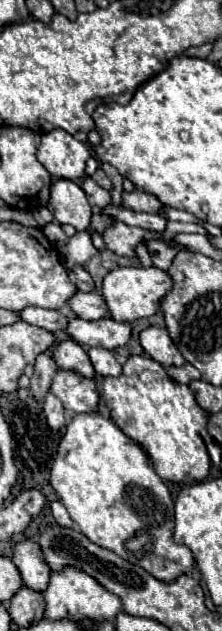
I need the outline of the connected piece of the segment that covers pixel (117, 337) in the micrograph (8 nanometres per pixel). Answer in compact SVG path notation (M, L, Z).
M109 316L95 322L73 318L67 324L67 334L81 346L99 346L99 348L115 350L129 342L131 328L129 324L115 322Z

